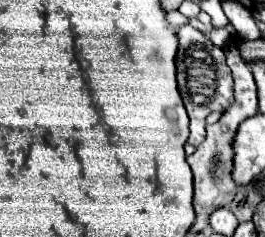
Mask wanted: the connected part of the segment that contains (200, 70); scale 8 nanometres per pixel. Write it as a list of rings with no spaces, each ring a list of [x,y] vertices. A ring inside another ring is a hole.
[[[183,26],[179,30],[179,47],[176,57],[177,80],[179,80],[179,92],[183,96],[183,104],[187,108],[187,114],[191,118],[191,134],[189,144],[199,146],[205,140],[205,118],[211,112],[225,112],[229,104],[233,102],[233,78],[229,72],[229,66],[225,64],[225,54],[221,48],[213,46],[207,36],[197,32],[191,26]],[[193,48],[203,48],[207,52],[207,62],[197,62],[193,56]],[[185,52],[189,52],[189,60],[184,60]]]

